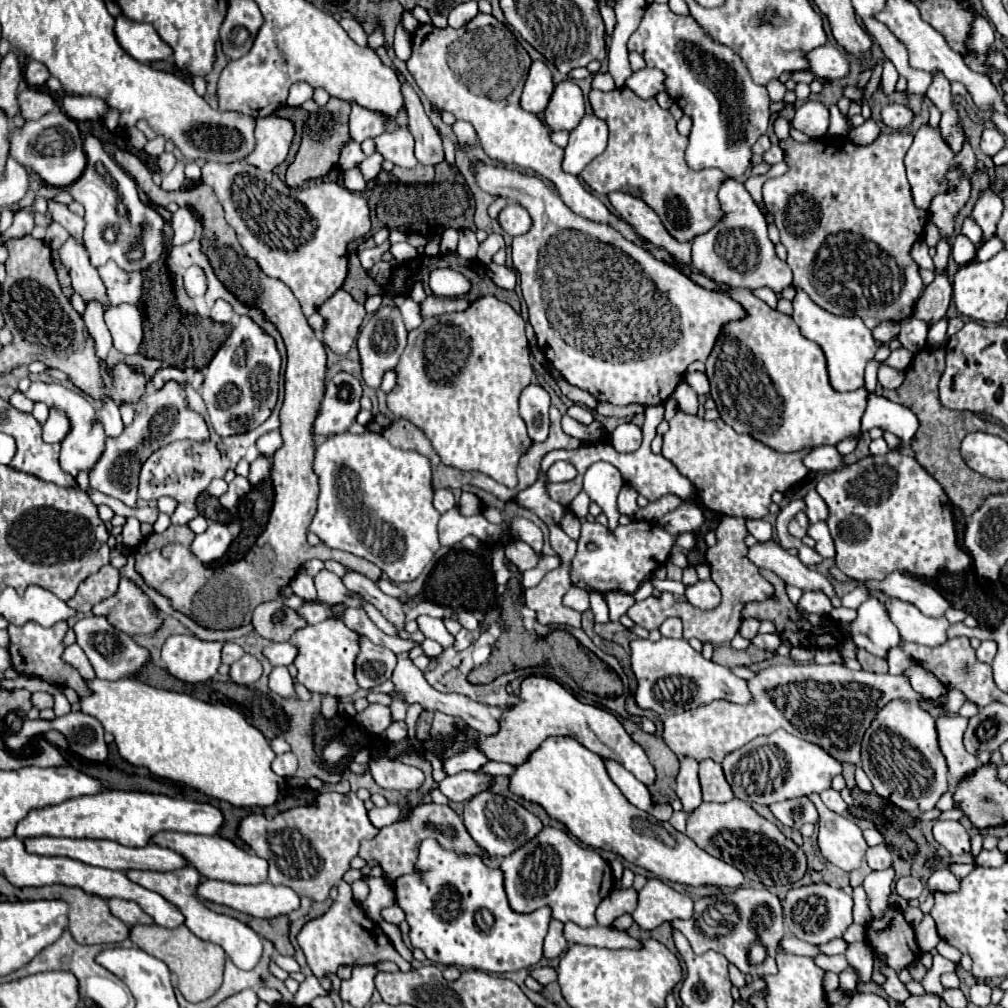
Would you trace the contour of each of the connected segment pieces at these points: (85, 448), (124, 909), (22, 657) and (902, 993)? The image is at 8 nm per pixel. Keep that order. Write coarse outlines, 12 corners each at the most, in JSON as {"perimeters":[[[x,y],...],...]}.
{"perimeters":[[[35,381],[31,401],[57,407],[71,431],[61,443],[59,465],[71,477],[89,473],[105,439],[95,409],[59,383]],[[107,899],[125,925],[151,925],[151,917],[135,901]],[[67,621],[9,625],[13,667],[87,695],[61,659]],[[873,951],[885,993],[903,1003],[909,991],[897,979],[897,973],[885,963],[885,955]]]}

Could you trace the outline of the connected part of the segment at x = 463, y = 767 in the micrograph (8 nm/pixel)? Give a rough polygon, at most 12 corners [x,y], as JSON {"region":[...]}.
{"region":[[475,745],[443,761],[443,771],[455,775],[459,771],[477,771],[487,757]]}

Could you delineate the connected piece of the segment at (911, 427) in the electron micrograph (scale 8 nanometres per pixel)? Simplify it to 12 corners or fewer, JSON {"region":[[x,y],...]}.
{"region":[[869,393],[861,421],[909,443],[919,423],[905,405]]}

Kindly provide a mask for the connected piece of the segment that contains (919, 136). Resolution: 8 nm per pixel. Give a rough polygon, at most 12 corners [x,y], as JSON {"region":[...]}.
{"region":[[923,125],[905,155],[913,203],[927,209],[943,193],[947,165],[975,171],[975,153],[965,139],[955,155],[939,129]]}

